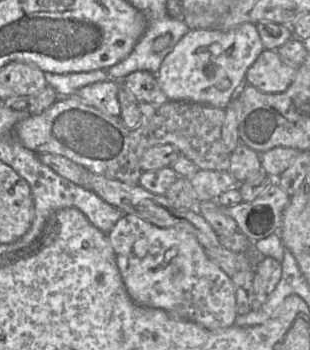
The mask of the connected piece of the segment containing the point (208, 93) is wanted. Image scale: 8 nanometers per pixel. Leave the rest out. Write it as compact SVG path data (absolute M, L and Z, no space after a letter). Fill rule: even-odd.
M254 23L228 31L192 30L164 58L156 77L168 101L189 101L225 109L245 83L246 73L265 50Z

